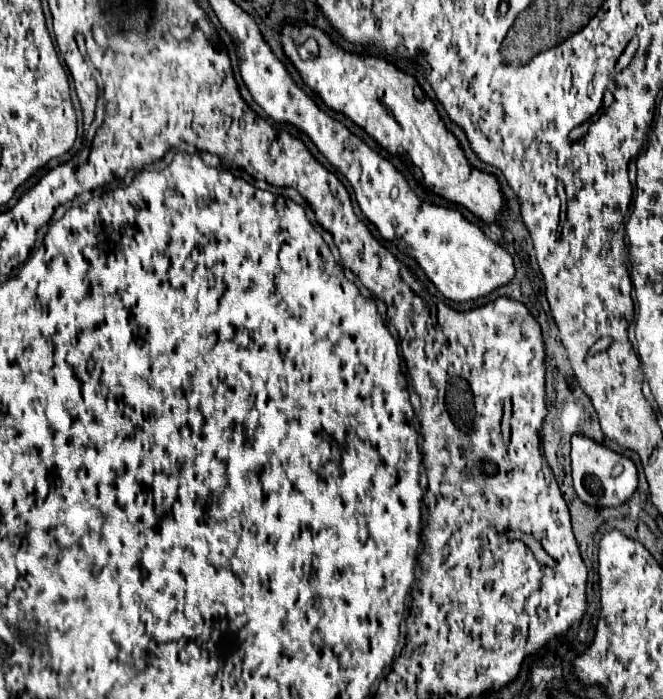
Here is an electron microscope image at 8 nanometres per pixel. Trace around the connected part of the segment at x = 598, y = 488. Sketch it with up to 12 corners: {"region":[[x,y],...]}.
{"region":[[572,436],[582,502],[620,506],[638,488],[630,458]]}

